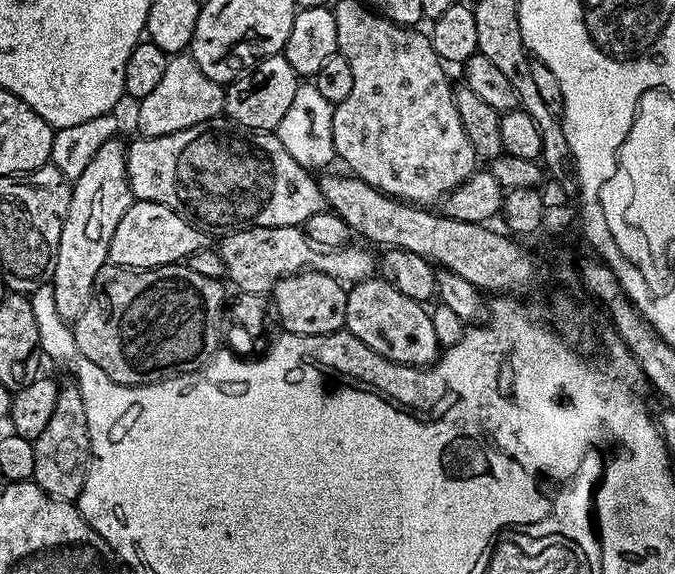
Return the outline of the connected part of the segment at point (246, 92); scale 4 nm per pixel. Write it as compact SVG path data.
M283 54L268 56L255 68L245 72L243 76L237 76L227 85L223 115L243 128L259 128L261 132L271 132L278 126L278 122L282 122L286 110L290 110L290 102L294 102L294 94L300 85L296 71L292 69L290 62L286 62Z

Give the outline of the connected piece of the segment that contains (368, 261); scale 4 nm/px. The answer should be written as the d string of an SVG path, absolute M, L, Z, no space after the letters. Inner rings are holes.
M299 227L247 228L241 232L227 233L221 240L224 241L218 244L218 251L227 279L232 279L240 292L271 293L283 276L292 276L295 272L305 271L309 266L349 285L369 279L378 268L377 261L374 256L372 260L367 247L364 249L345 246L323 252L308 243Z

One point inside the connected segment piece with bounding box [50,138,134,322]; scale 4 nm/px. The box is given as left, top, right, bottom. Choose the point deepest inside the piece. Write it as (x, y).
(101, 194)

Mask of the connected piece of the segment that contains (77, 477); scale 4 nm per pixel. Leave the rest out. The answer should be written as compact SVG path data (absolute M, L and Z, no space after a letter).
M75 382L66 383L54 402L54 414L46 422L46 430L38 434L32 445L34 450L34 474L32 480L47 496L56 500L79 501L80 492L86 482L88 465L92 458L90 434L86 422L86 402L82 402L80 387Z

